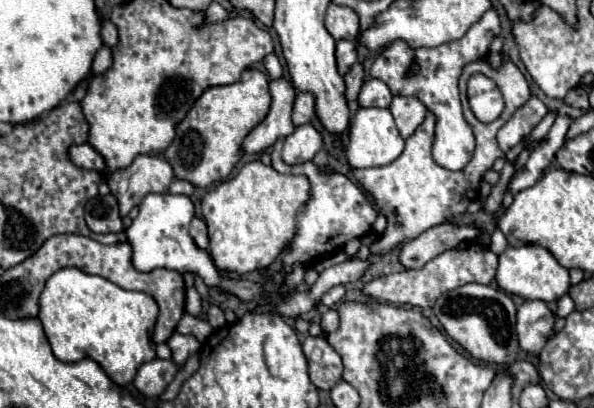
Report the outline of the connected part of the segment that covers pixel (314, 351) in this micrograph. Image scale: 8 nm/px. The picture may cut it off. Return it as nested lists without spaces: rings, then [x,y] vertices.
[[[307,336],[303,342],[303,352],[311,364],[311,382],[321,390],[331,390],[341,380],[341,356],[323,336]]]

